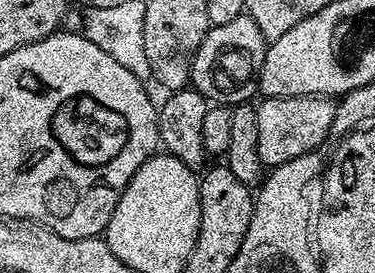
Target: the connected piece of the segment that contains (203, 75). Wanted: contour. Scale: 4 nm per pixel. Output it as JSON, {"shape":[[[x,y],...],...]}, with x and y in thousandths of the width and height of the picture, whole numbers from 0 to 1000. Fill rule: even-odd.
{"shape":[[[667,59],[563,95],[512,220],[509,322],[581,385],[627,392],[669,374],[688,341],[707,176],[699,114],[688,114],[688,84]]]}

